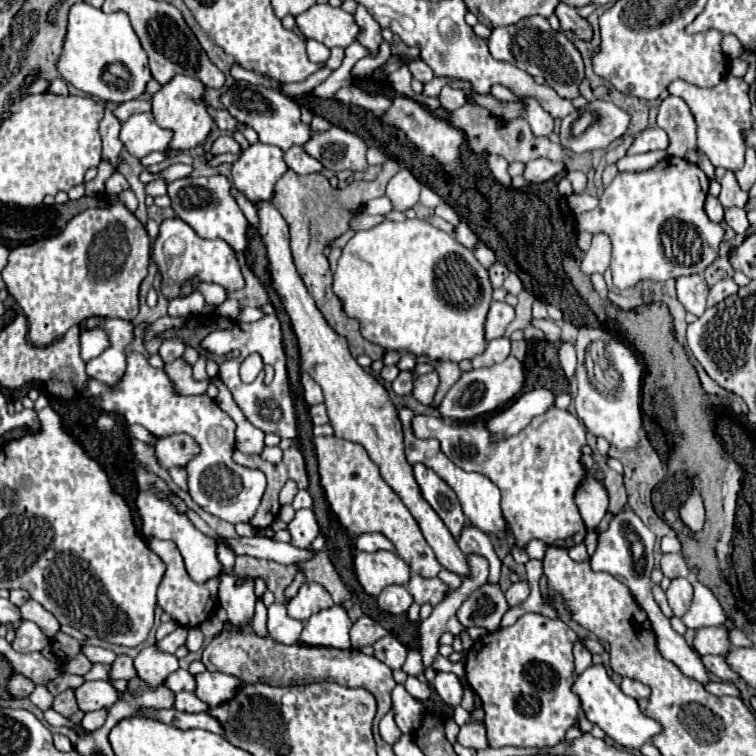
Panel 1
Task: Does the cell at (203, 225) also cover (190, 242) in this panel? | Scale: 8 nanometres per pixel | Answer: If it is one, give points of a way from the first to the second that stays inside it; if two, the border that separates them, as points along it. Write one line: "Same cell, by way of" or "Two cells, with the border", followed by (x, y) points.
Two cells, with the border (176, 217), (181, 218), (183, 222), (191, 226), (201, 238), (222, 238), (231, 245), (233, 250), (239, 253)

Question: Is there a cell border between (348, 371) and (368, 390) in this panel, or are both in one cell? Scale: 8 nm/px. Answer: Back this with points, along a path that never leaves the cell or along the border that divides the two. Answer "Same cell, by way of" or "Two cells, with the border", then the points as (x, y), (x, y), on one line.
Same cell, by way of (361, 381)

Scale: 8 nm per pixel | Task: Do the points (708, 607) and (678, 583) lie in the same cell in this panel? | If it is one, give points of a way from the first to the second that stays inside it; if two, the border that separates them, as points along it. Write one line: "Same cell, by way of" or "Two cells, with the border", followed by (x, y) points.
Two cells, with the border (682, 619), (682, 617), (689, 611), (689, 608), (691, 607), (693, 601), (694, 588), (692, 585), (692, 580)

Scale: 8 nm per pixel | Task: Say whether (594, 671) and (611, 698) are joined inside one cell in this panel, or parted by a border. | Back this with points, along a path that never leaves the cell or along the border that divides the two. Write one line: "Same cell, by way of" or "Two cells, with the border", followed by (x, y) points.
Same cell, by way of (607, 697)

